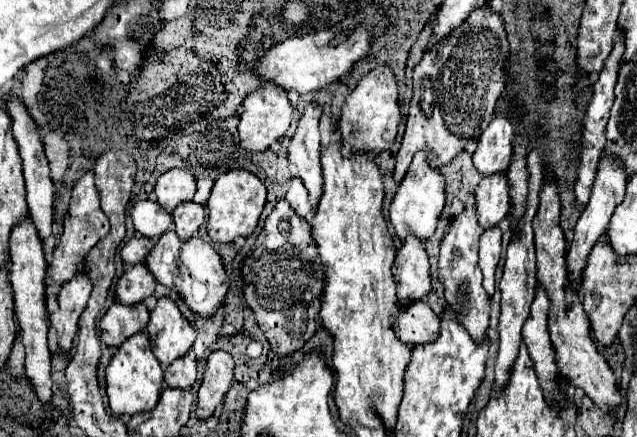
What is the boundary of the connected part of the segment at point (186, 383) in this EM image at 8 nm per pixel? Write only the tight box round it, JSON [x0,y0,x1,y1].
[164,356,196,388]

